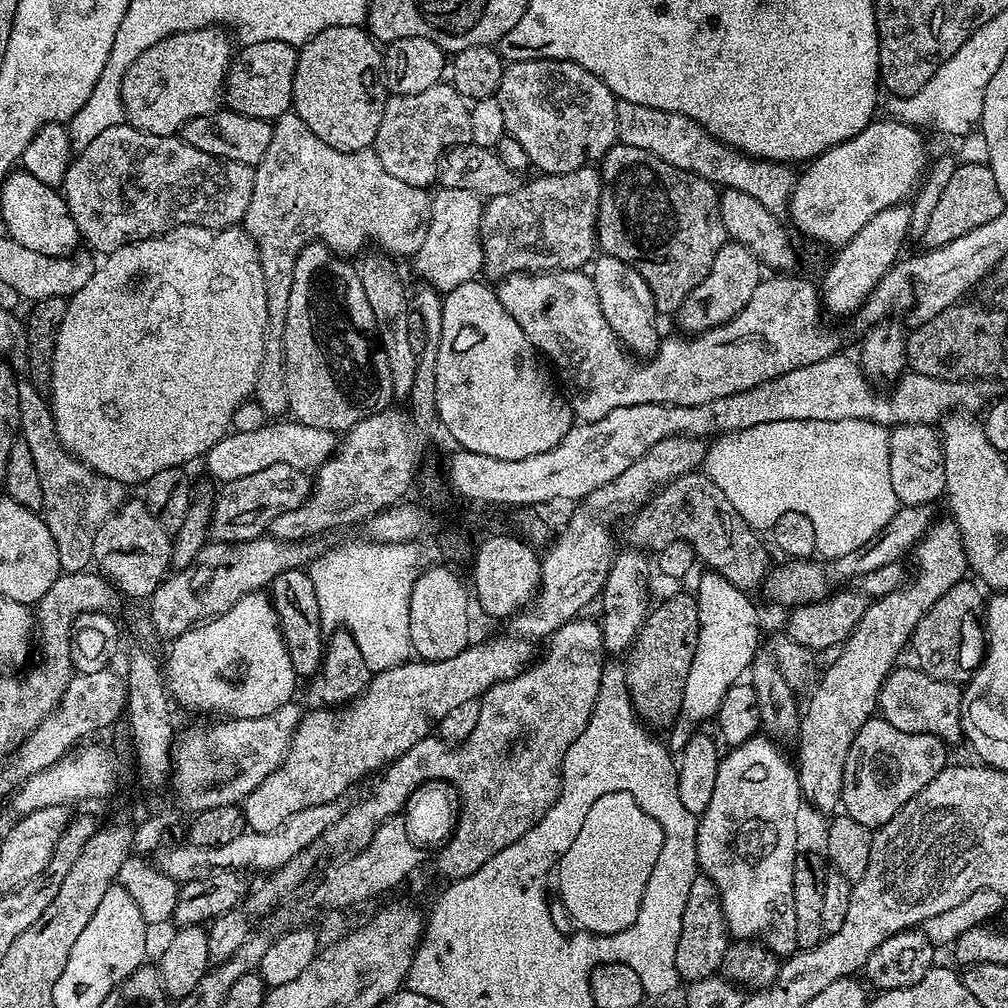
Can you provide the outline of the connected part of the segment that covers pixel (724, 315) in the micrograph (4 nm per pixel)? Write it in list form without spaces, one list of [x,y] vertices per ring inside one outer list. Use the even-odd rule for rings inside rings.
[[[735,242],[724,244],[714,257],[710,274],[706,274],[706,278],[702,278],[702,282],[690,290],[686,302],[682,302],[679,312],[675,313],[674,320],[680,323],[679,331],[684,334],[703,334],[730,322],[743,310],[746,302],[750,302],[761,279],[762,265],[749,248]]]

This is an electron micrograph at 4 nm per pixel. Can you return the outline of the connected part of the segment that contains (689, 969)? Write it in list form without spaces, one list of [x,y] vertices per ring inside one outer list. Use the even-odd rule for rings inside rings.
[[[697,875],[687,895],[682,914],[682,933],[678,950],[675,951],[675,966],[681,979],[691,982],[715,975],[722,967],[725,952],[730,943],[730,933],[722,910],[720,891],[708,876]]]

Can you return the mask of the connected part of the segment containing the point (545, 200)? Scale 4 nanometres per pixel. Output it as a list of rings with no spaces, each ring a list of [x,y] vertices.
[[[585,166],[574,170],[570,174],[561,176],[545,176],[543,174],[535,177],[529,184],[517,186],[510,190],[510,194],[498,194],[491,197],[484,204],[484,213],[480,219],[480,241],[482,242],[482,254],[484,255],[483,275],[496,276],[495,278],[507,278],[509,276],[518,276],[521,274],[539,274],[542,272],[575,272],[585,267],[584,263],[591,261],[597,255],[598,245],[596,243],[596,215],[600,205],[600,173],[595,167]]]

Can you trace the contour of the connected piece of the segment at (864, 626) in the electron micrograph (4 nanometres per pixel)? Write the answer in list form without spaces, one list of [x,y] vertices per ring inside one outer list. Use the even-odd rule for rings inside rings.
[[[948,518],[948,520],[940,520],[937,519],[935,523],[931,525],[927,532],[925,532],[924,537],[920,540],[919,543],[915,545],[914,553],[916,552],[916,568],[920,573],[917,574],[916,578],[908,578],[904,581],[904,584],[901,585],[900,588],[894,590],[893,593],[888,593],[885,596],[877,596],[873,599],[872,605],[868,610],[863,614],[861,621],[858,622],[856,626],[854,626],[852,632],[848,636],[848,639],[843,643],[842,647],[835,653],[836,661],[833,662],[832,665],[829,666],[828,669],[823,672],[819,677],[818,683],[815,685],[816,693],[812,696],[812,701],[808,704],[808,709],[805,707],[802,712],[802,721],[799,723],[798,729],[800,728],[800,760],[798,759],[798,771],[800,774],[800,790],[801,793],[805,797],[812,796],[812,800],[817,804],[818,807],[821,808],[822,811],[828,812],[827,814],[832,814],[837,811],[841,807],[842,797],[844,794],[844,782],[846,779],[846,773],[850,768],[850,760],[848,764],[848,755],[853,755],[854,745],[856,742],[856,735],[858,734],[858,730],[862,730],[862,726],[868,721],[873,719],[874,713],[878,708],[878,701],[880,698],[880,688],[884,684],[884,680],[887,679],[888,673],[893,670],[894,665],[897,663],[895,661],[900,656],[900,651],[903,648],[906,648],[906,645],[909,643],[910,637],[912,635],[912,631],[918,626],[918,622],[920,619],[926,614],[926,610],[930,606],[934,606],[934,602],[938,602],[938,598],[942,598],[942,594],[946,594],[946,590],[950,590],[950,586],[954,586],[958,583],[958,581],[965,579],[966,573],[969,571],[968,567],[968,554],[964,550],[964,543],[962,542],[962,538],[960,537],[960,527],[956,525],[955,519]]]

